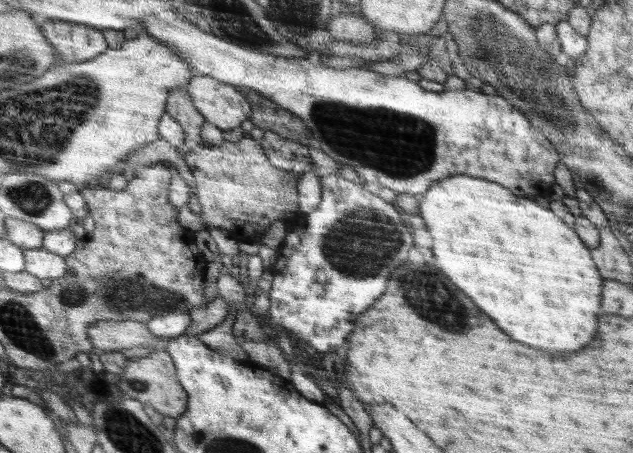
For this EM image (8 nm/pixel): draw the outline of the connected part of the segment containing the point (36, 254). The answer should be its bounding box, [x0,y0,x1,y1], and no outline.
[26,248,68,280]

